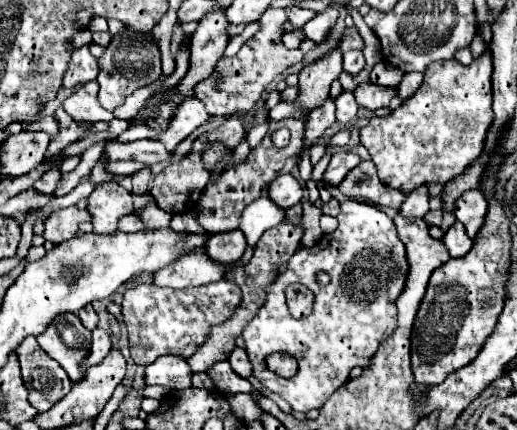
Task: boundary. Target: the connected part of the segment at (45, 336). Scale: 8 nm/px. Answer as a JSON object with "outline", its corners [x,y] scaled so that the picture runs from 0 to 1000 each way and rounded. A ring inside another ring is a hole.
{"outline":[[[118,730],[83,777],[72,781],[72,795],[103,837],[118,847],[137,888],[157,888],[164,870],[153,847],[164,828],[172,828],[172,781],[176,772],[145,730]]]}

